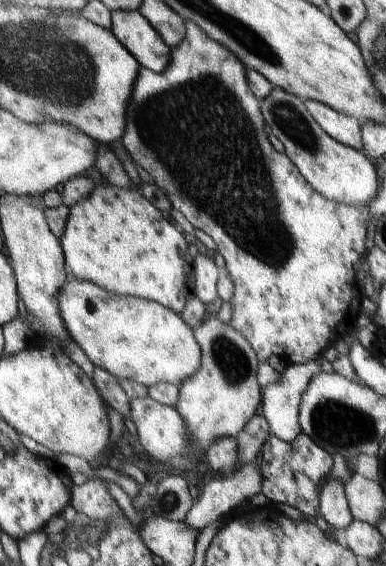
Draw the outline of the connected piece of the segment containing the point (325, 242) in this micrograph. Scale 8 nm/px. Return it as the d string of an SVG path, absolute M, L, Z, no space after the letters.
M185 21L185 36L180 45L170 51L169 63L162 73L156 73L146 67L138 69L138 77L132 85L132 97L128 101L126 113L128 125L124 127L124 135L120 137L125 150L133 161L150 173L152 181L178 209L195 229L200 229L212 237L218 253L224 257L226 269L234 284L231 299L232 318L229 322L236 331L240 331L250 343L259 362L267 362L272 356L284 359L286 363L306 363L312 357L322 356L326 350L351 334L357 327L360 315L362 291L356 283L354 263L361 262L367 255L366 228L370 221L369 207L366 205L344 205L336 203L320 195L300 173L299 168L290 161L285 151L279 152L269 140L264 130L265 121L259 108L259 99L251 92L246 79L246 68L234 53L224 49L220 43L212 41L203 29L194 21Z

